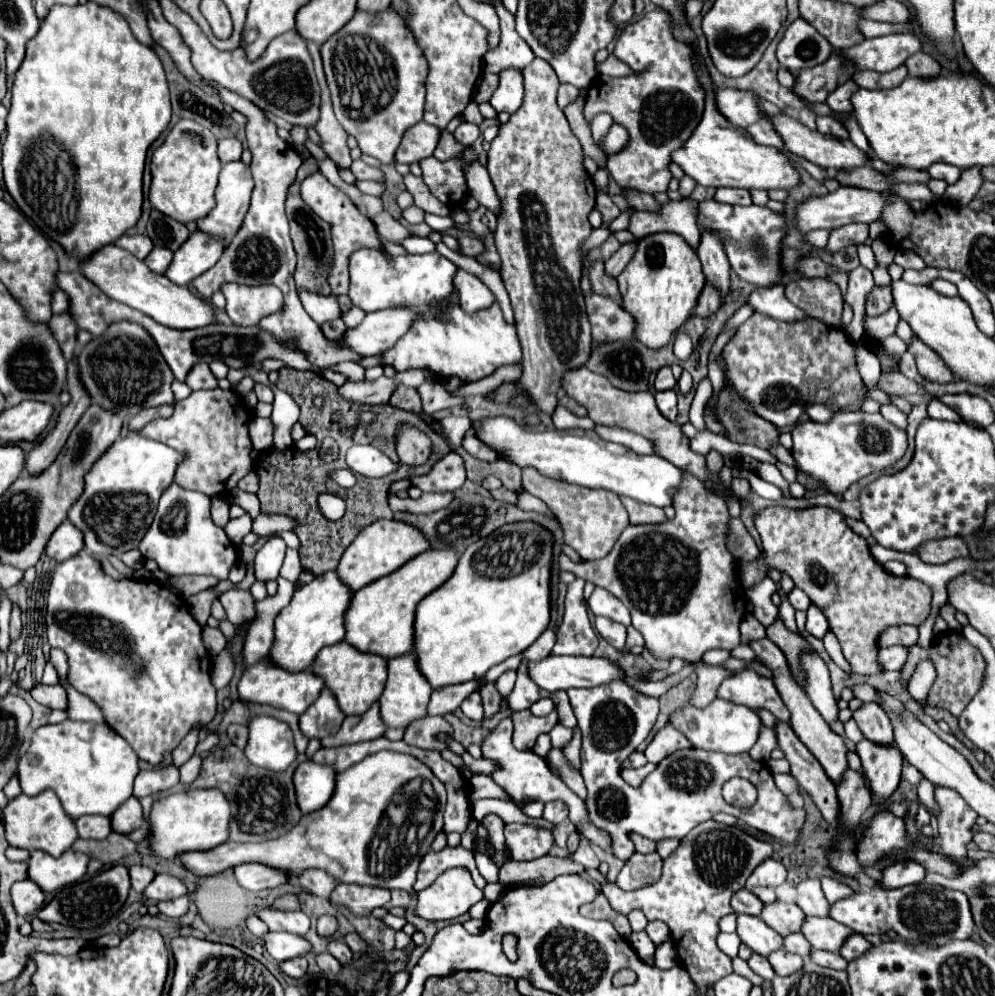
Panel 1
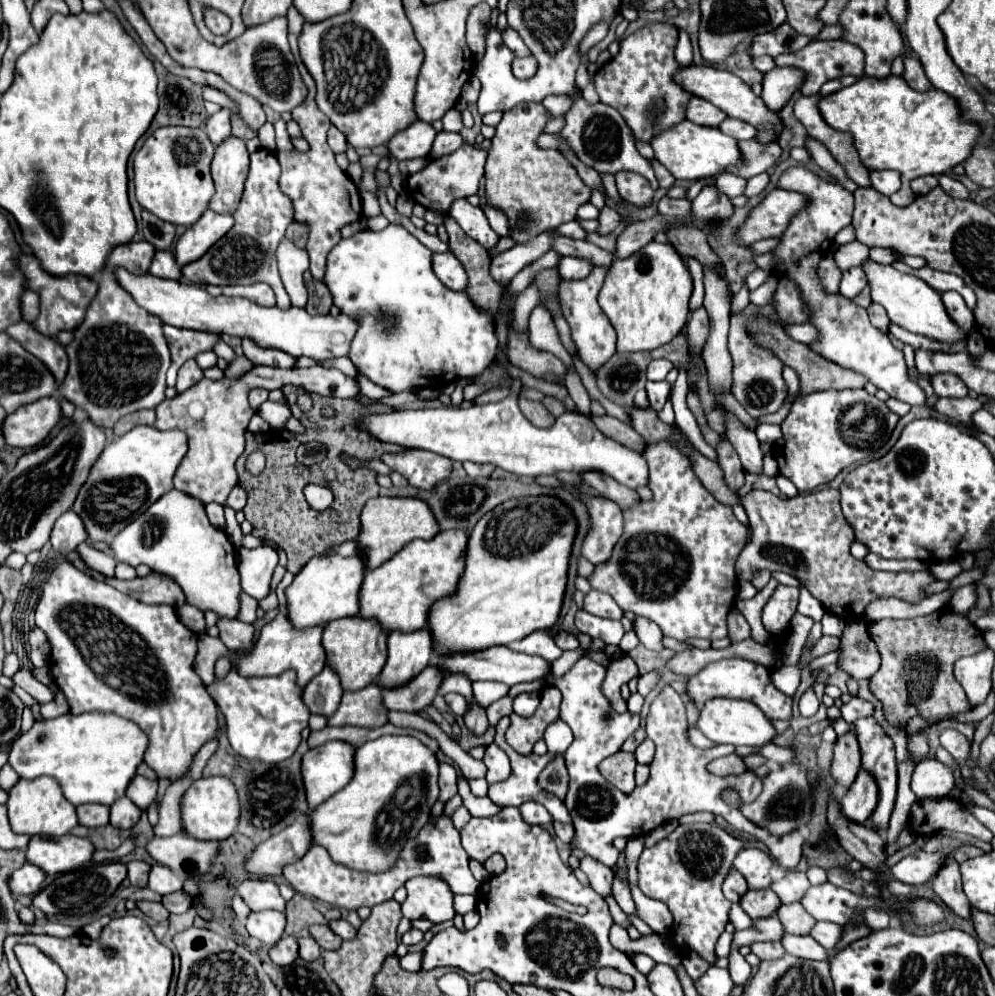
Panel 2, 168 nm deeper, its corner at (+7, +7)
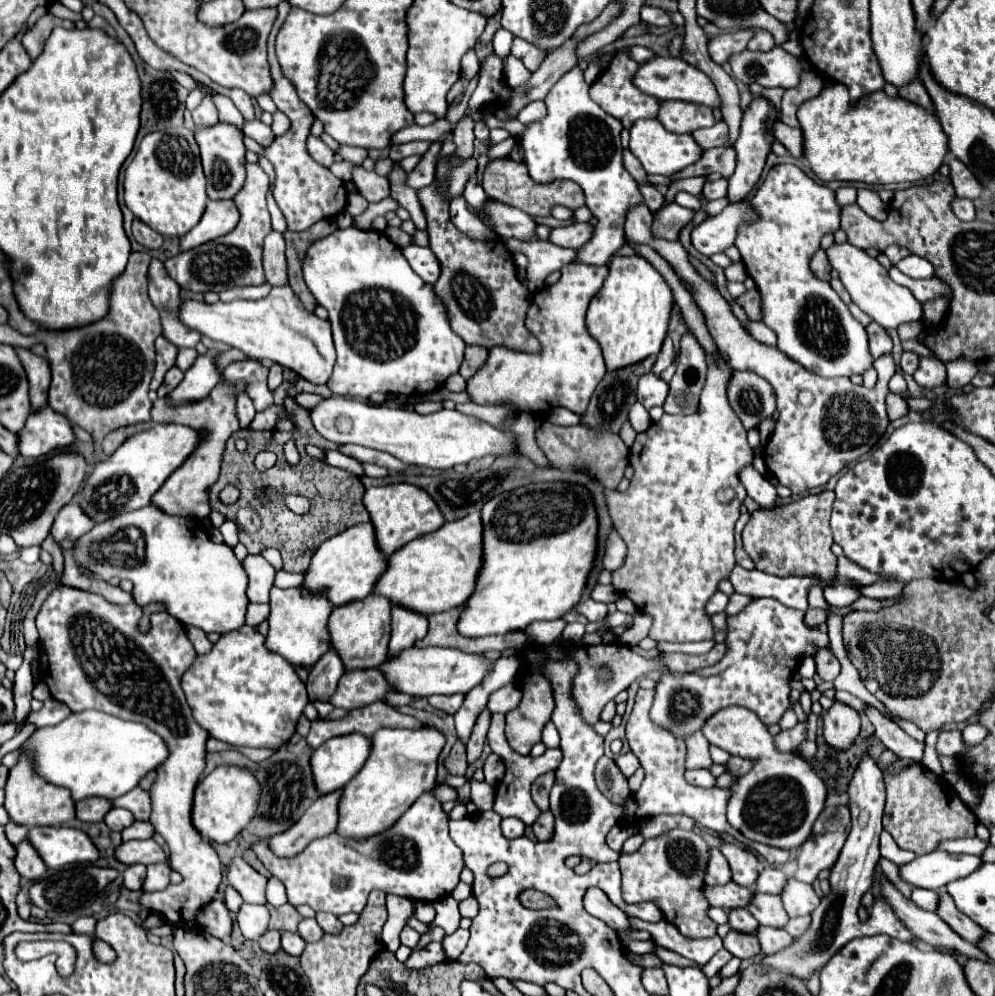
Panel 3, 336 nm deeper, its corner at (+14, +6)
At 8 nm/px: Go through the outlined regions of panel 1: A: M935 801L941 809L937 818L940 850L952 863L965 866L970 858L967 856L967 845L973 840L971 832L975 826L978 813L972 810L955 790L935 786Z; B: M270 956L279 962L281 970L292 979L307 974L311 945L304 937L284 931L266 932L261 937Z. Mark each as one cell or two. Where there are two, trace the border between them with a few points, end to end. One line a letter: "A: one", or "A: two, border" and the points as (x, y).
A: one
B: two, border (307, 957), (299, 955), (279, 962)

